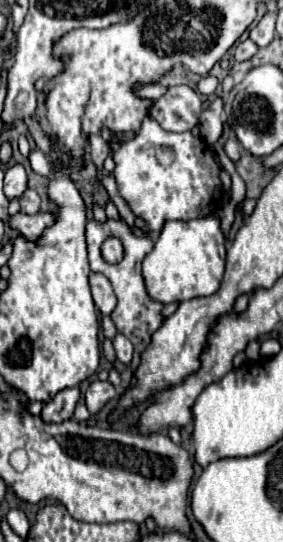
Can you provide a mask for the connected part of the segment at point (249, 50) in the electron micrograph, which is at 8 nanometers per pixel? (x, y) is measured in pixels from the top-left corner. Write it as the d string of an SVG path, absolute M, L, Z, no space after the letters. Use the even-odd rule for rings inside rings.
M248 38L248 40L244 40L244 42L238 42L238 46L236 46L236 54L234 54L234 58L236 58L236 62L242 62L242 60L250 60L254 54L258 52L258 46Z

